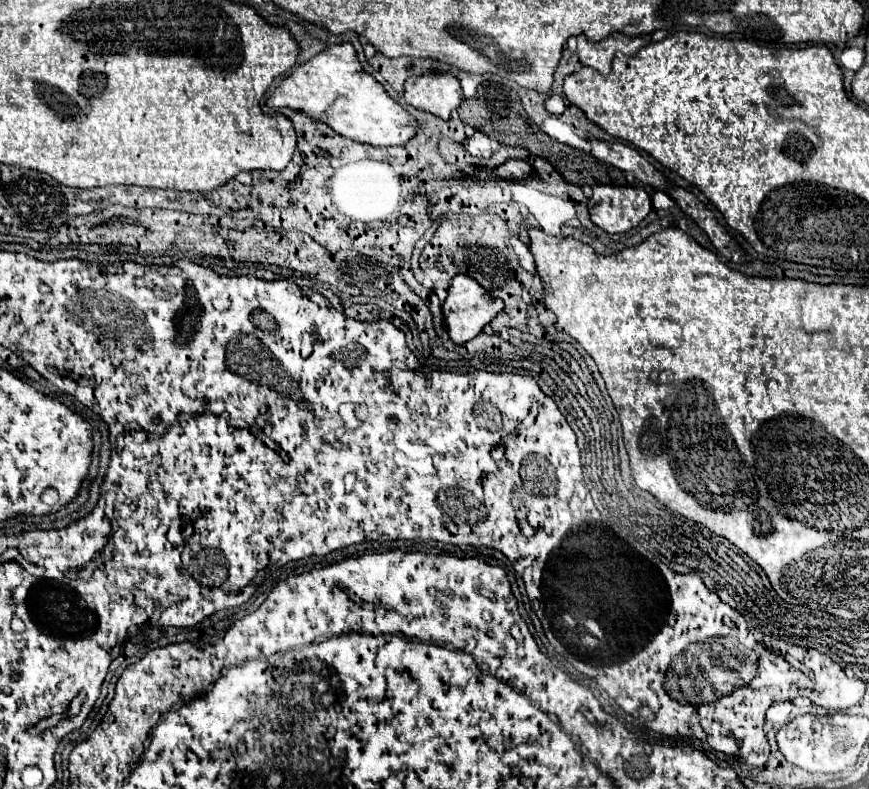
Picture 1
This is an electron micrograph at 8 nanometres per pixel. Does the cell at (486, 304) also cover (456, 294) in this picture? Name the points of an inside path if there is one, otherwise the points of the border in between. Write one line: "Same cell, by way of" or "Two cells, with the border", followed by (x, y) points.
Same cell, by way of (471, 298)

